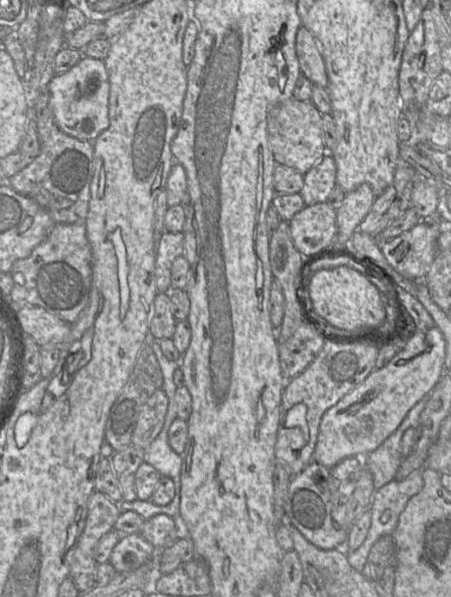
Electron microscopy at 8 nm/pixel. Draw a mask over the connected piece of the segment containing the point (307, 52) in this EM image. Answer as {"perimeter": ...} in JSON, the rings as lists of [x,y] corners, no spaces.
{"perimeter":[[[303,25],[297,31],[295,48],[302,75],[312,84],[326,88],[328,76],[319,44]]]}

